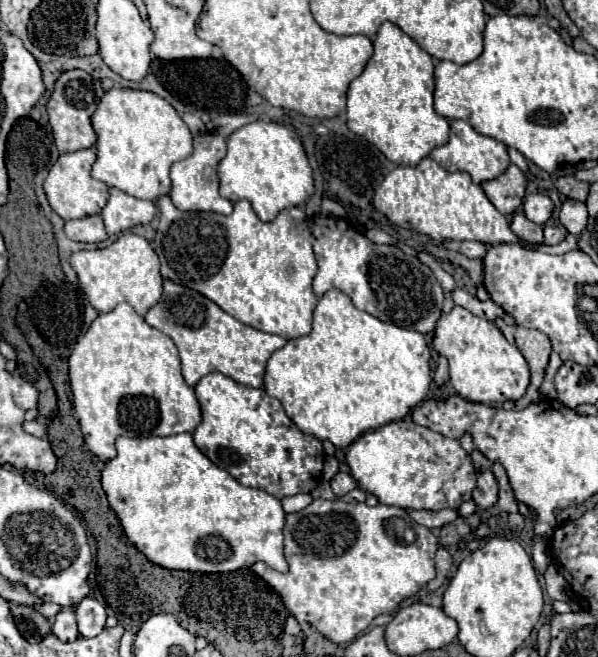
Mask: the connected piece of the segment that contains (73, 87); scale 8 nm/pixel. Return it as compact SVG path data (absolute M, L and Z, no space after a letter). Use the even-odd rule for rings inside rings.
M68 70L56 80L56 88L48 100L48 116L54 130L54 142L60 152L76 152L84 148L92 148L96 144L96 132L90 124L90 116L94 114L94 108L98 108L98 100L102 100L104 88L100 80L92 78L84 70Z

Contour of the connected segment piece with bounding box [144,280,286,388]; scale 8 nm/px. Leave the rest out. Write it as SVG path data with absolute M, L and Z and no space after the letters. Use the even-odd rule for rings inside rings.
M164 280L162 300L148 310L144 320L174 340L180 350L182 376L188 386L196 386L198 380L210 372L220 372L244 386L262 388L268 358L286 344L282 336L246 326L216 306L210 298L170 280Z

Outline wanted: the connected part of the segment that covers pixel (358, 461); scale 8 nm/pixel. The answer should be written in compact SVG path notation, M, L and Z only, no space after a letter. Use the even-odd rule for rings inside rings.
M398 420L374 432L364 432L350 444L346 460L350 474L364 492L374 494L384 506L406 510L456 510L472 498L478 476L458 440L418 426L412 420Z

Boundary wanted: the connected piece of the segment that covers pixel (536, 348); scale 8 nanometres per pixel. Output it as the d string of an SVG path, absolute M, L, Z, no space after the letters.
M516 328L514 338L516 338L516 346L522 352L522 356L526 358L526 362L530 366L530 374L532 374L528 392L514 406L514 410L522 410L528 404L534 404L538 400L546 400L546 396L540 392L540 386L544 382L544 374L546 374L550 352L552 352L552 344L550 344L550 338L542 332L538 332L538 330Z

